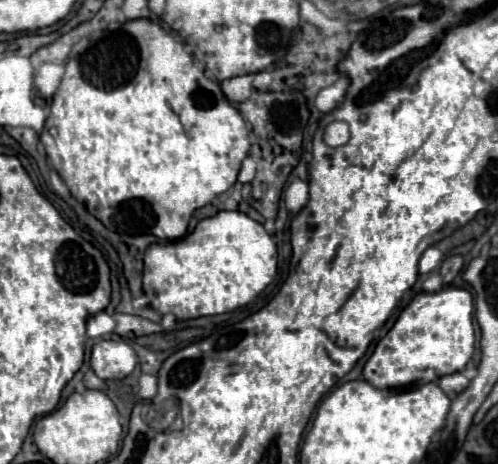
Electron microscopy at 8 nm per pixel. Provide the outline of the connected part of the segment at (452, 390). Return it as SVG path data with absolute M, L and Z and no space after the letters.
M454 372L450 376L442 376L438 384L450 398L456 398L468 386L468 378L464 378L460 372Z

